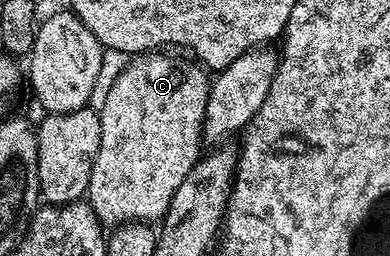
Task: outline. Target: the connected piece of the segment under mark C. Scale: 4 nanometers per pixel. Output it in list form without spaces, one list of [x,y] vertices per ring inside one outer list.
[[[166,50],[141,53],[127,63],[116,82],[112,82],[112,90],[108,90],[108,98],[104,98],[104,106],[98,112],[100,150],[92,166],[88,203],[98,215],[99,224],[117,226],[131,222],[158,222],[165,216],[174,191],[184,178],[188,178],[200,159],[198,144],[203,143],[202,119],[206,116],[211,83],[207,69],[201,64]]]

